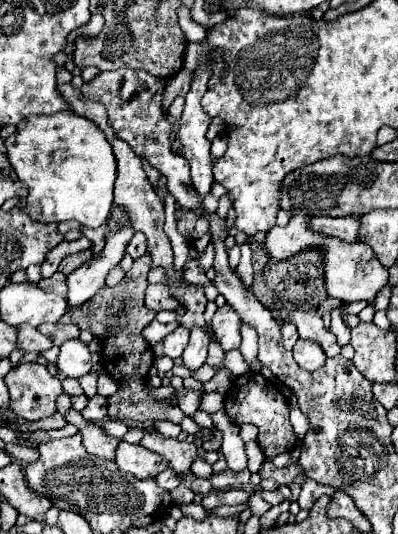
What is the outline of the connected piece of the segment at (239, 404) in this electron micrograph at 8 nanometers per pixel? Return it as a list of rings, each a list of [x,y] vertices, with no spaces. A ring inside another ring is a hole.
[[[248,372],[247,374],[241,375],[233,380],[233,384],[227,394],[224,395],[225,403],[224,409],[229,416],[229,420],[233,424],[255,424],[259,428],[259,446],[265,454],[265,462],[259,470],[259,476],[261,478],[271,478],[275,480],[279,486],[285,484],[289,486],[293,482],[295,476],[304,474],[302,466],[297,462],[294,465],[286,466],[284,468],[275,468],[271,464],[271,458],[275,458],[277,454],[283,454],[283,452],[289,452],[295,442],[297,442],[297,436],[293,432],[293,426],[289,422],[289,402],[277,387],[269,380],[266,380],[260,373]]]

